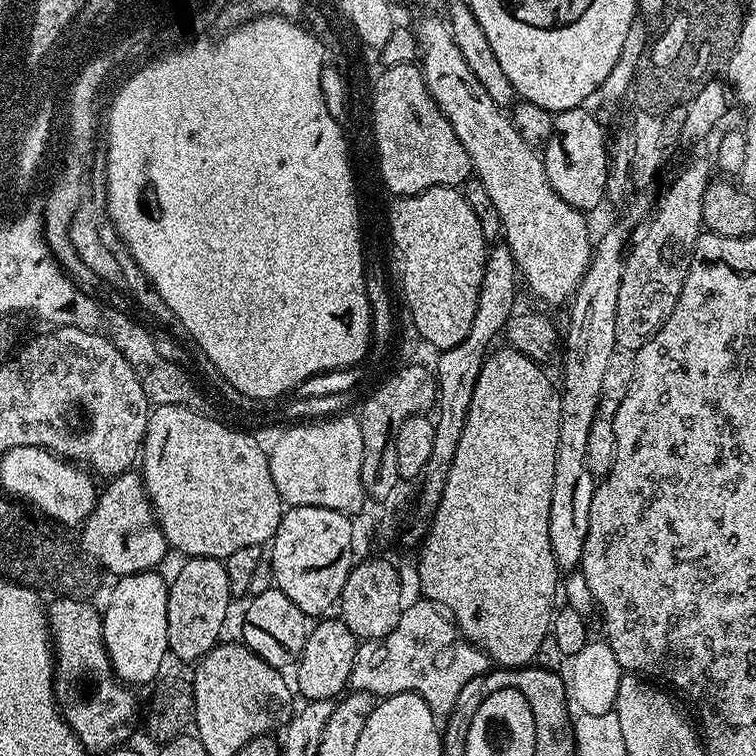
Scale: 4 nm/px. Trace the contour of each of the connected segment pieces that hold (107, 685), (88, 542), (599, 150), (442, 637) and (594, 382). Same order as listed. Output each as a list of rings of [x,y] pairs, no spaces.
[[[56,598],[53,604],[49,603],[47,605],[46,611],[48,614],[48,631],[50,633],[50,643],[54,649],[54,675],[52,677],[52,688],[56,691],[56,707],[59,708],[61,715],[64,717],[64,720],[67,721],[70,726],[70,730],[77,738],[82,742],[82,746],[88,749],[89,753],[100,754],[107,753],[109,748],[114,748],[125,743],[124,740],[128,736],[128,731],[132,728],[132,719],[136,716],[136,696],[131,687],[125,684],[124,681],[119,680],[116,677],[116,672],[112,668],[112,663],[108,657],[108,651],[104,645],[104,622],[99,611],[96,612],[94,609],[88,605],[89,601],[84,598]]]
[[[129,470],[127,472],[123,472],[120,476],[113,476],[111,479],[107,481],[108,484],[99,489],[98,495],[96,497],[96,504],[92,507],[92,512],[90,515],[84,519],[84,523],[79,525],[78,532],[80,532],[80,544],[78,540],[79,549],[83,552],[83,550],[98,563],[102,564],[108,571],[114,572],[115,577],[121,576],[129,576],[134,572],[151,572],[153,570],[159,569],[161,566],[160,563],[164,560],[164,555],[170,552],[168,547],[168,539],[164,537],[164,531],[160,529],[160,525],[156,523],[156,516],[152,512],[152,503],[148,500],[148,491],[144,488],[144,478],[140,475],[139,471]]]
[[[582,107],[557,112],[552,118],[552,132],[542,145],[542,159],[550,186],[570,206],[591,213],[591,208],[605,203],[604,187],[608,173],[608,142],[605,125]]]
[[[419,599],[401,611],[390,634],[357,647],[350,684],[355,691],[369,692],[374,698],[417,692],[436,717],[446,718],[462,686],[489,671],[490,661],[481,648],[458,638],[455,620],[436,601]]]
[[[612,224],[605,230],[594,244],[592,261],[588,264],[586,274],[582,278],[582,282],[576,288],[576,294],[570,301],[572,313],[568,316],[568,345],[563,345],[562,354],[564,352],[564,388],[560,392],[560,421],[558,422],[558,454],[554,458],[554,490],[550,498],[550,546],[556,555],[556,563],[564,570],[576,570],[580,567],[580,559],[582,558],[582,546],[586,542],[586,530],[590,526],[590,502],[594,498],[594,490],[598,483],[597,477],[592,477],[592,472],[587,468],[588,464],[588,443],[592,440],[592,427],[596,424],[596,411],[600,408],[600,395],[604,392],[604,379],[608,376],[608,367],[612,364],[612,355],[618,352],[616,335],[614,334],[614,322],[618,314],[618,289],[622,287],[622,270],[626,259],[625,252],[629,247],[628,228],[624,224]]]

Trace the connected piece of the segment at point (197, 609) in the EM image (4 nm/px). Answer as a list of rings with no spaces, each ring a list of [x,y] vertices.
[[[193,556],[183,561],[180,573],[171,577],[168,586],[168,605],[166,606],[166,634],[168,635],[168,651],[180,660],[195,662],[215,648],[221,639],[220,631],[228,620],[228,607],[234,603],[234,597],[230,590],[230,582],[226,578],[224,560],[212,560],[208,556]]]

